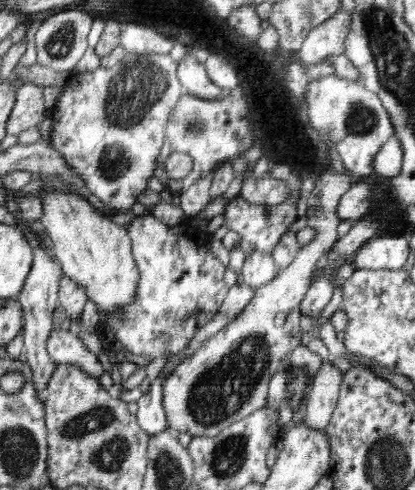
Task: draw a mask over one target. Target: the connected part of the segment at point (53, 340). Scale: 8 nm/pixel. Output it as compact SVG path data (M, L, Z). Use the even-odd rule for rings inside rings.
M53 327L47 339L47 353L56 364L73 364L81 367L91 377L99 379L103 375L103 360L93 354L79 336L67 330Z

